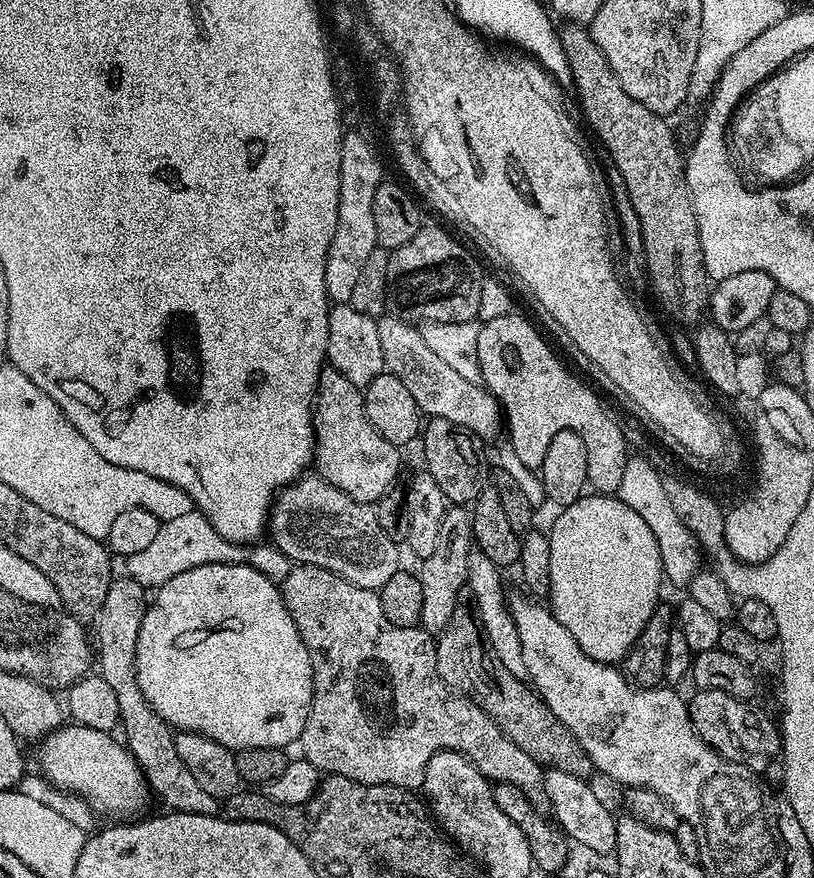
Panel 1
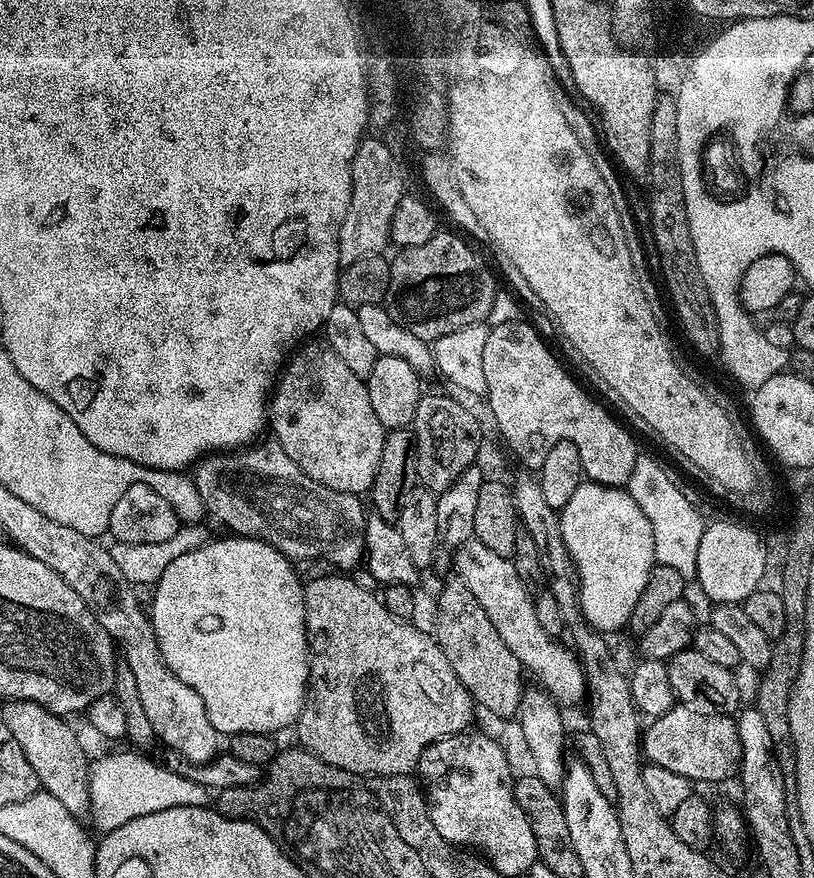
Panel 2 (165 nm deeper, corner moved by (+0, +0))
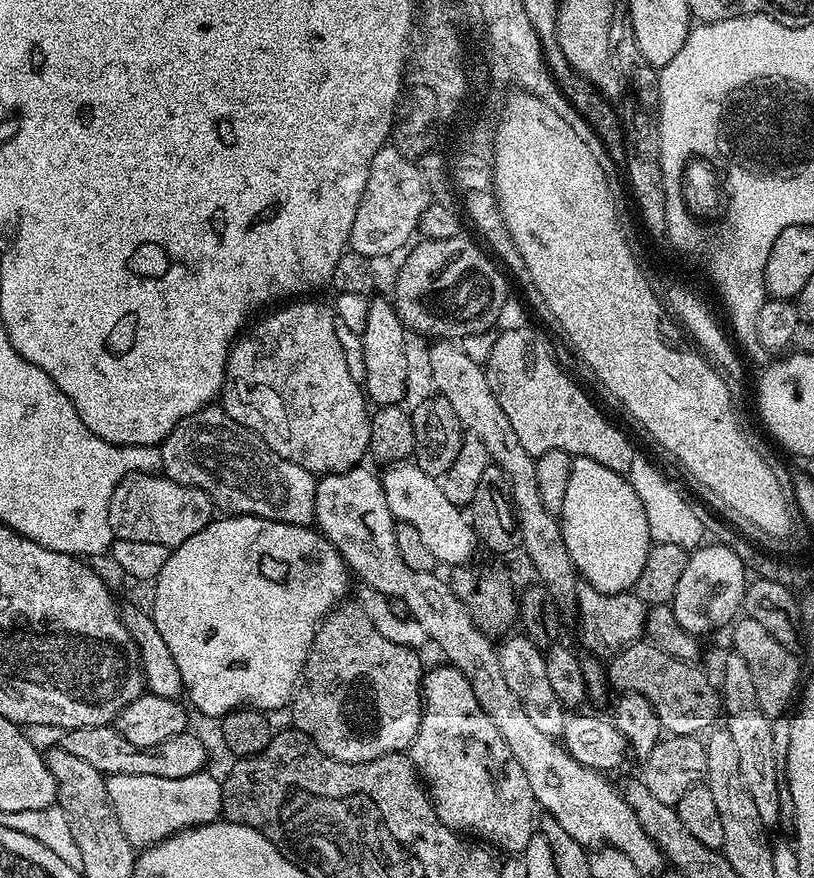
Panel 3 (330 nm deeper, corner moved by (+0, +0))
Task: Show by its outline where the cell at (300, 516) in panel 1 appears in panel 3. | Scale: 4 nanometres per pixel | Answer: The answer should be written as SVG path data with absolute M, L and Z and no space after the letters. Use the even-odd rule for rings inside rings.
M209 406L200 412L190 414L170 430L170 434L158 446L160 449L160 466L163 475L182 486L202 490L212 500L221 513L230 516L257 516L283 524L311 525L316 519L314 494L317 477L302 466L274 454L270 446L258 434L246 426L234 422L224 413L223 407Z

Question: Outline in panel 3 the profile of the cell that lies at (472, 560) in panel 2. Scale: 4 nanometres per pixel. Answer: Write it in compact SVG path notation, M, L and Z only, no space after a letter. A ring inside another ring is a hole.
M401 462L385 467L382 483L386 494L386 506L390 506L393 518L401 524L414 526L422 543L430 549L441 565L464 566L478 549L476 532L472 529L469 517L442 494L439 479L431 471L425 470L415 462Z

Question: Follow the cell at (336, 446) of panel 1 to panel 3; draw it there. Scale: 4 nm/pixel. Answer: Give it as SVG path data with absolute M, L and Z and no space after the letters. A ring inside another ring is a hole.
M316 298L293 299L272 310L277 312L261 315L256 325L253 323L236 337L228 349L224 386L220 389L218 400L226 415L261 436L274 454L313 474L345 472L357 467L363 461L360 459L369 455L372 429L370 404L361 381L355 380L346 367L342 342L338 342L335 311L329 305L327 308L312 299Z

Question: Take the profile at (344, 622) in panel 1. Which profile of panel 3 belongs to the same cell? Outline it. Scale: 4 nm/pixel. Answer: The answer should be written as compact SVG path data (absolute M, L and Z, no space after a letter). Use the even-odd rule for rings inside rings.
M337 607L321 620L308 651L300 683L296 685L290 701L290 709L296 723L293 725L306 733L322 754L338 762L361 764L391 752L411 749L424 713L422 681L426 668L420 665L421 653L417 649L400 646L398 642L390 642L390 638L378 634L374 622L370 622L359 607L344 607Z

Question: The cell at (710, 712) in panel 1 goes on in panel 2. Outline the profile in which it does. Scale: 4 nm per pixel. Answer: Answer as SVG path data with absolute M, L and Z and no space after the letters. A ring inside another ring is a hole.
M677 706L655 717L642 732L642 756L647 763L666 766L687 780L716 784L728 780L740 771L742 744L735 719L719 712L698 712L695 708Z

